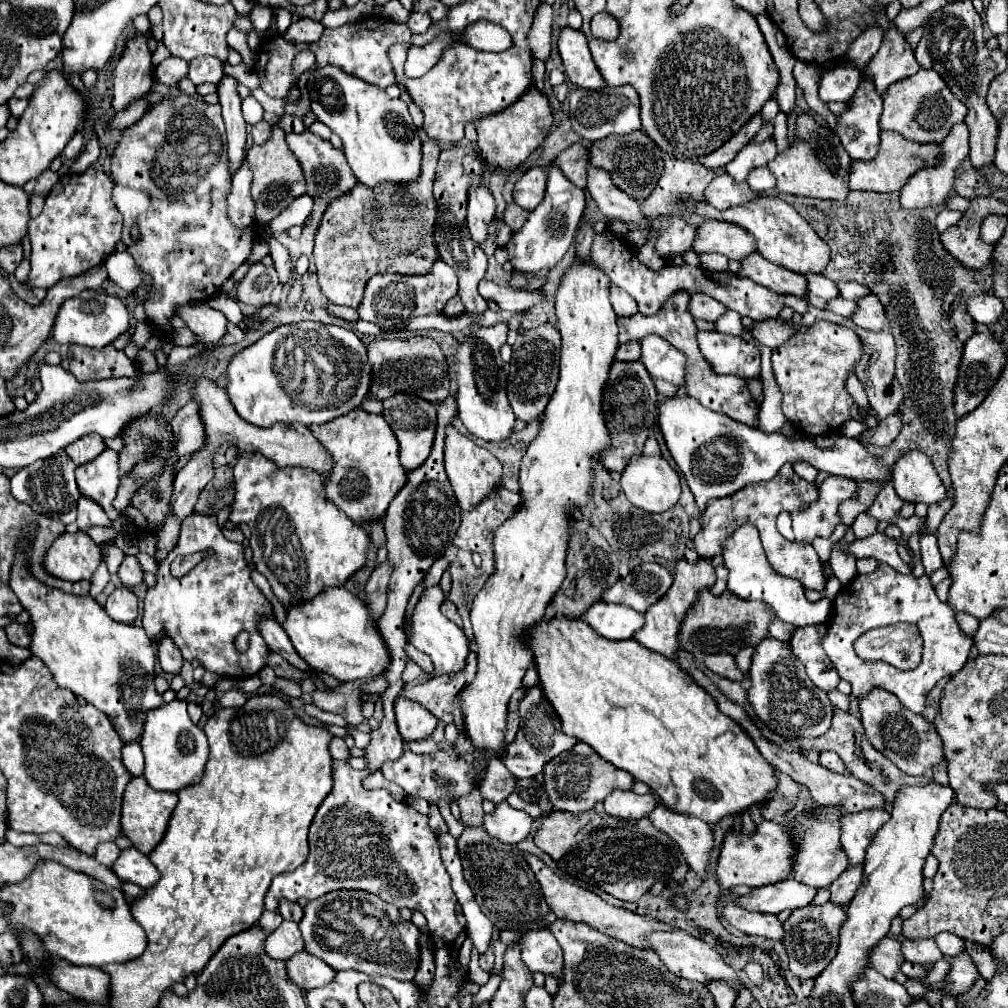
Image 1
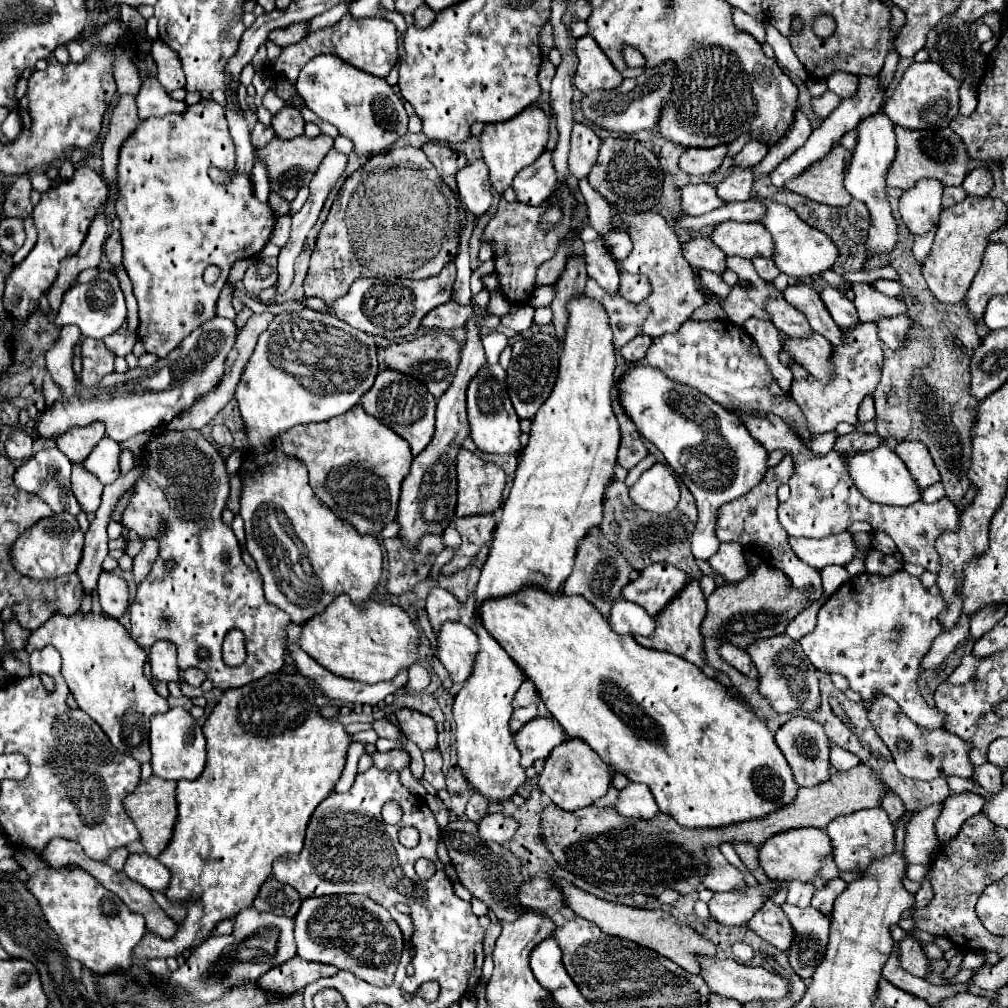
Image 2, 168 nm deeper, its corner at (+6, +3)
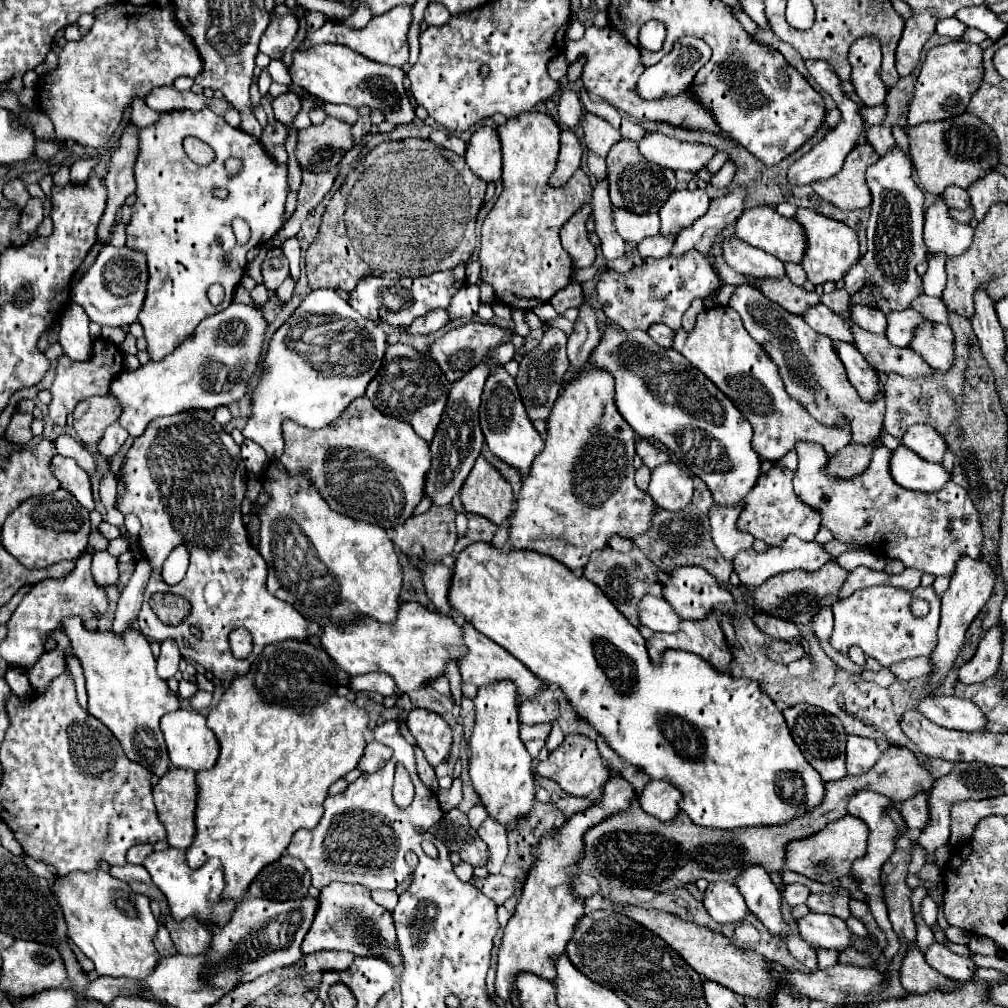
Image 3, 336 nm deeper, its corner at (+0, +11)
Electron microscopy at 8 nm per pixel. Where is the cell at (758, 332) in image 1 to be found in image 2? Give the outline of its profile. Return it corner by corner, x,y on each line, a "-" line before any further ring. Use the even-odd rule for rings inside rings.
819,334
811,338
783,338
783,348
817,380
831,380
831,344

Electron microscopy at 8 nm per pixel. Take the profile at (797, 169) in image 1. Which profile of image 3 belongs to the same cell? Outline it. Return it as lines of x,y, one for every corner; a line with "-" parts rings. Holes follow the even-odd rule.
869,144
855,146
849,156
845,158
845,164
839,174
817,180
811,184
811,188
827,202
835,204
843,210
855,210
865,208
871,204
869,188
865,184
865,168
879,160
879,154

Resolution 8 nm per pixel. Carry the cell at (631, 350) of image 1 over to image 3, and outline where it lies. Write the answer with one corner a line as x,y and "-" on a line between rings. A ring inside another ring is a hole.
653,324
647,334
661,346
661,348
671,348
671,342
673,342
673,330
665,324

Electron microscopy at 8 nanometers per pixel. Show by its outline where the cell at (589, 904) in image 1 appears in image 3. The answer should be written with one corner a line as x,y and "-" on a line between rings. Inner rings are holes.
621,904
619,912
661,936
677,954
681,954
681,958
685,958
691,968
695,968
695,972
707,980
713,980
745,998
771,998
775,994
775,980
769,974
769,962
761,954
733,944
727,936
693,922
685,922
683,918
661,910
645,910
633,904

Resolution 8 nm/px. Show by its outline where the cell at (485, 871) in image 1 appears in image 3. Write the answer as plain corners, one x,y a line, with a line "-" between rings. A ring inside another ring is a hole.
453,808
445,812
433,826
433,836
437,836
451,852
457,852
463,862
471,866
487,866
489,848
461,810

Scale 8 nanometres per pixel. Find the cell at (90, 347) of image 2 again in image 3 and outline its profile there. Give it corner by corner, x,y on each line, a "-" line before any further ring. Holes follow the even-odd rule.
103,338
95,340
93,356
87,361
75,362
64,354
61,355
57,360
55,380
49,389
51,396
53,396
53,400
49,404
49,418
55,424
65,426
65,420
75,410
75,406
81,400
85,400
85,398
107,394
111,378
117,376
121,370
123,370
123,356
121,356
121,352
113,344
105,342

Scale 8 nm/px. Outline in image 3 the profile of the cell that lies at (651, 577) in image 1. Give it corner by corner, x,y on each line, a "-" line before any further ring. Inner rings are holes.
679,566
667,572
667,578
661,582
663,586
663,598
669,600
671,608
685,620
701,620
705,618
711,610
719,610
723,614
731,614
733,612
733,598
727,590
723,590
717,580
713,580
713,576
709,576
709,572
705,568
697,568
697,566

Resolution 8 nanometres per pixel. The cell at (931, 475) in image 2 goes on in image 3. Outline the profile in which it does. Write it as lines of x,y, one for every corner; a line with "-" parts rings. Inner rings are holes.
927,424
911,426
905,432
905,436
901,438
901,442
927,462
941,462
945,450
947,450
941,434
937,434
935,428
927,426

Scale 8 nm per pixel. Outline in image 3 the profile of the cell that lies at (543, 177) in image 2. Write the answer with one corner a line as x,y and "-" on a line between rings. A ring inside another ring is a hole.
571,130
561,132
561,150
559,150
557,166
549,178
549,186
553,188
563,186
573,176
573,172
579,168
581,154
583,154
581,140

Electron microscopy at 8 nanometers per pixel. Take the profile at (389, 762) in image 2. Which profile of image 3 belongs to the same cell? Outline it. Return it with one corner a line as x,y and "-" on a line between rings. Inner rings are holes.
371,742
367,744
365,748
365,754
359,762
359,768
365,772
365,774
371,774
375,772
377,768
381,768
381,764
385,764
387,760
391,760
393,756
393,750
381,742

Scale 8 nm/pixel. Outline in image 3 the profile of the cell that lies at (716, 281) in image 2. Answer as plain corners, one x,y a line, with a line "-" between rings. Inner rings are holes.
749,284
737,286
733,292
729,306
735,308
745,324
745,330
753,340
761,342
767,354
777,362
779,374
785,382
785,388
791,396
795,396
807,410
825,426
833,426
839,418
845,418
851,424
851,442
853,444
873,444
879,438
879,430
883,426
885,414
885,398
877,398
873,402
865,402
855,396
851,386
841,388
841,360
833,352
833,340
811,330
801,316
789,314
781,310
779,304
773,304
761,292
753,290

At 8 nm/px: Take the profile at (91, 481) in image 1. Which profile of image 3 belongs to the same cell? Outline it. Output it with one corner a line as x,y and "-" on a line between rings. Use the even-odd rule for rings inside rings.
113,422
107,430
105,430
105,436
101,438
101,442
97,444
97,448
99,448
99,454
109,462
109,460
113,460
113,456
121,450
121,446
123,446
123,442
127,440
127,432
125,432
125,428
121,428
117,422

